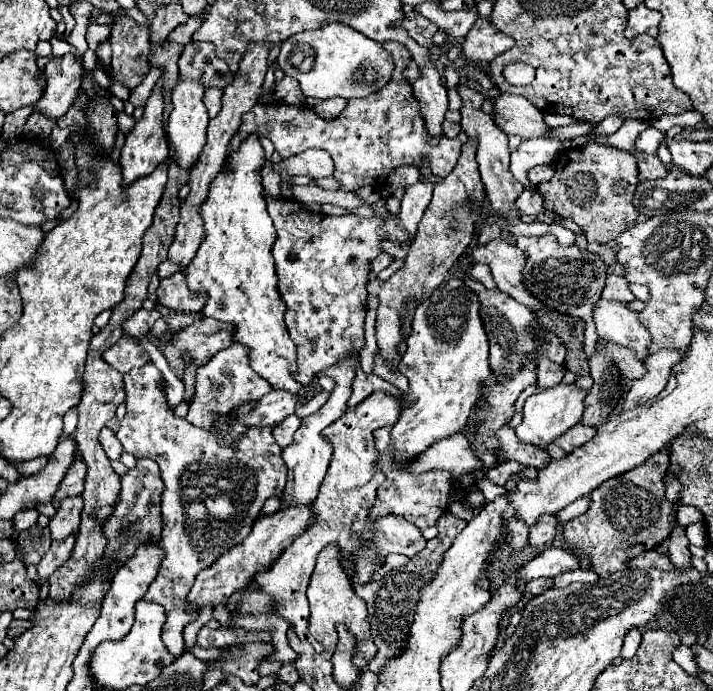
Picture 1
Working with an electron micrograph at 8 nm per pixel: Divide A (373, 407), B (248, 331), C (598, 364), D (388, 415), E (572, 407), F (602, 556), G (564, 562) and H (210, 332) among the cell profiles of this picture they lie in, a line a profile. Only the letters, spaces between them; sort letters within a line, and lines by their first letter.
A D
B
C
E
F
G
H

